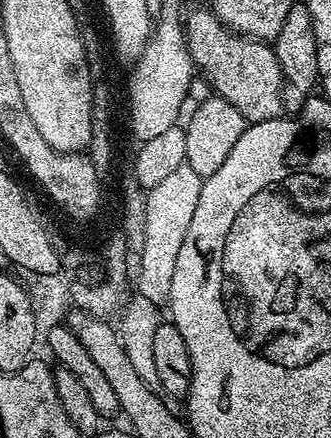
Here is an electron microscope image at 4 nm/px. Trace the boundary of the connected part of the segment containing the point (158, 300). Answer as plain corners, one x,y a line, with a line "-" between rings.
186,165
173,169
161,185
146,192
145,205
145,249
137,262
139,268
138,294
145,296
153,305
163,309
171,302
173,268
177,265
177,253
181,253
181,241
189,233
189,221
197,210
197,197
201,197
204,176

